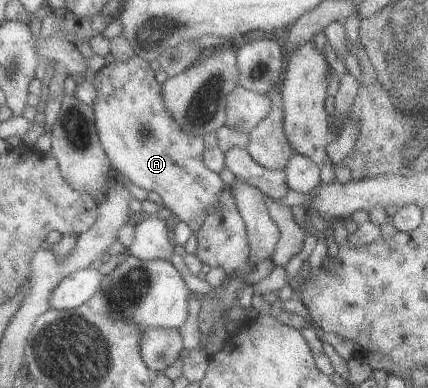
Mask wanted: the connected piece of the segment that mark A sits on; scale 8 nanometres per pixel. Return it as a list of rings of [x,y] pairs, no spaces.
[[[131,55],[125,62],[112,61],[106,64],[97,71],[97,74],[93,76],[90,83],[95,87],[95,98],[90,104],[92,108],[93,118],[95,120],[94,127],[96,128],[96,133],[98,136],[98,141],[100,142],[101,148],[108,158],[110,163],[110,168],[113,172],[122,174],[132,185],[137,188],[143,189],[146,192],[153,191],[155,194],[159,195],[159,198],[165,204],[165,207],[169,210],[171,215],[177,216],[178,220],[185,222],[188,228],[194,233],[199,225],[205,220],[205,217],[218,205],[218,194],[224,188],[224,184],[221,182],[221,178],[217,173],[211,172],[202,163],[202,152],[204,151],[204,146],[202,145],[202,137],[191,136],[185,134],[182,129],[178,127],[178,124],[170,117],[170,114],[165,110],[161,100],[160,83],[155,81],[153,77],[153,71],[149,67],[149,62],[143,60],[137,55]]]

